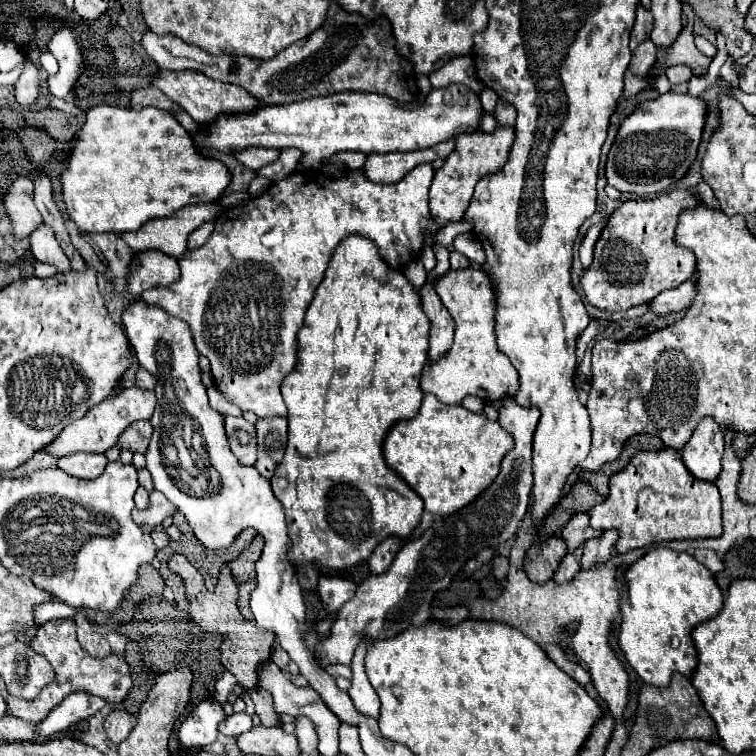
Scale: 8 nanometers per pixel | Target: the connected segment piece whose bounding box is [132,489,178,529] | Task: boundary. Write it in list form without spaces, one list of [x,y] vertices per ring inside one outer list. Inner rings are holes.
[[[152,489],[150,491],[150,501],[148,501],[148,507],[146,509],[134,509],[132,511],[132,519],[138,523],[138,525],[148,525],[150,529],[158,527],[168,515],[176,515],[178,509],[170,503],[160,491]]]

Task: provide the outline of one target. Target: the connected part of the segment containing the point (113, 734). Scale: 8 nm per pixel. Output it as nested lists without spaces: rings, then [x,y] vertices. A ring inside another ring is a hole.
[[[114,709],[106,719],[104,719],[104,731],[108,733],[108,739],[118,745],[122,743],[128,733],[134,729],[136,725],[136,715],[130,715],[128,711],[122,709]]]

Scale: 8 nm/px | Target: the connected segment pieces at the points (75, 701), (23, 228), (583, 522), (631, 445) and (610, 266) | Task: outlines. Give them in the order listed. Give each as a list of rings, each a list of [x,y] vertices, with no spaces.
[[[76,691],[72,695],[68,695],[40,725],[40,737],[38,739],[52,739],[54,733],[68,729],[72,723],[86,719],[90,715],[94,715],[96,711],[100,711],[106,705],[106,701],[102,697],[94,697],[90,693],[84,691]]]
[[[18,175],[4,195],[8,217],[14,221],[14,235],[18,239],[32,235],[32,231],[36,231],[36,227],[42,223],[42,215],[32,201],[32,189],[32,181],[24,175]]]
[[[576,513],[576,515],[566,523],[566,527],[562,529],[562,537],[564,537],[564,541],[566,541],[566,545],[568,545],[570,551],[574,551],[580,543],[584,543],[586,539],[590,539],[590,537],[594,537],[594,535],[598,535],[598,531],[594,531],[594,529],[590,527],[590,517],[588,517],[588,513]]]
[[[636,435],[636,437],[630,437],[626,443],[624,443],[624,449],[620,453],[620,461],[628,463],[628,459],[638,453],[638,451],[646,451],[646,449],[662,449],[662,441],[656,437],[656,435]]]
[[[684,189],[660,193],[654,199],[626,199],[608,217],[594,247],[594,263],[582,273],[588,303],[606,311],[626,311],[652,301],[660,291],[682,285],[694,275],[694,253],[674,245],[674,227],[682,209],[692,209],[698,197]]]

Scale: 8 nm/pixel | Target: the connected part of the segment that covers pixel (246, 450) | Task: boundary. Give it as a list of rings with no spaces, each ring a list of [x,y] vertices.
[[[224,417],[224,429],[232,453],[242,465],[254,465],[256,461],[256,429],[244,417]]]

